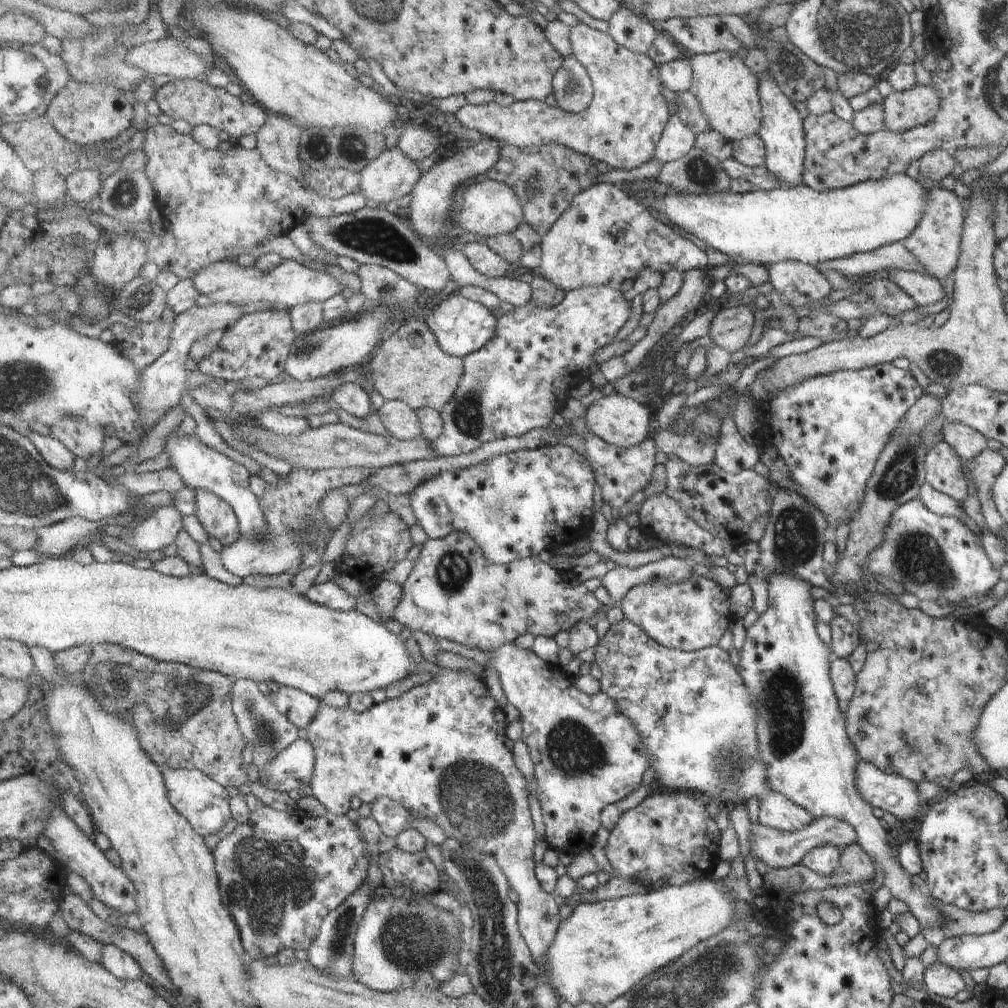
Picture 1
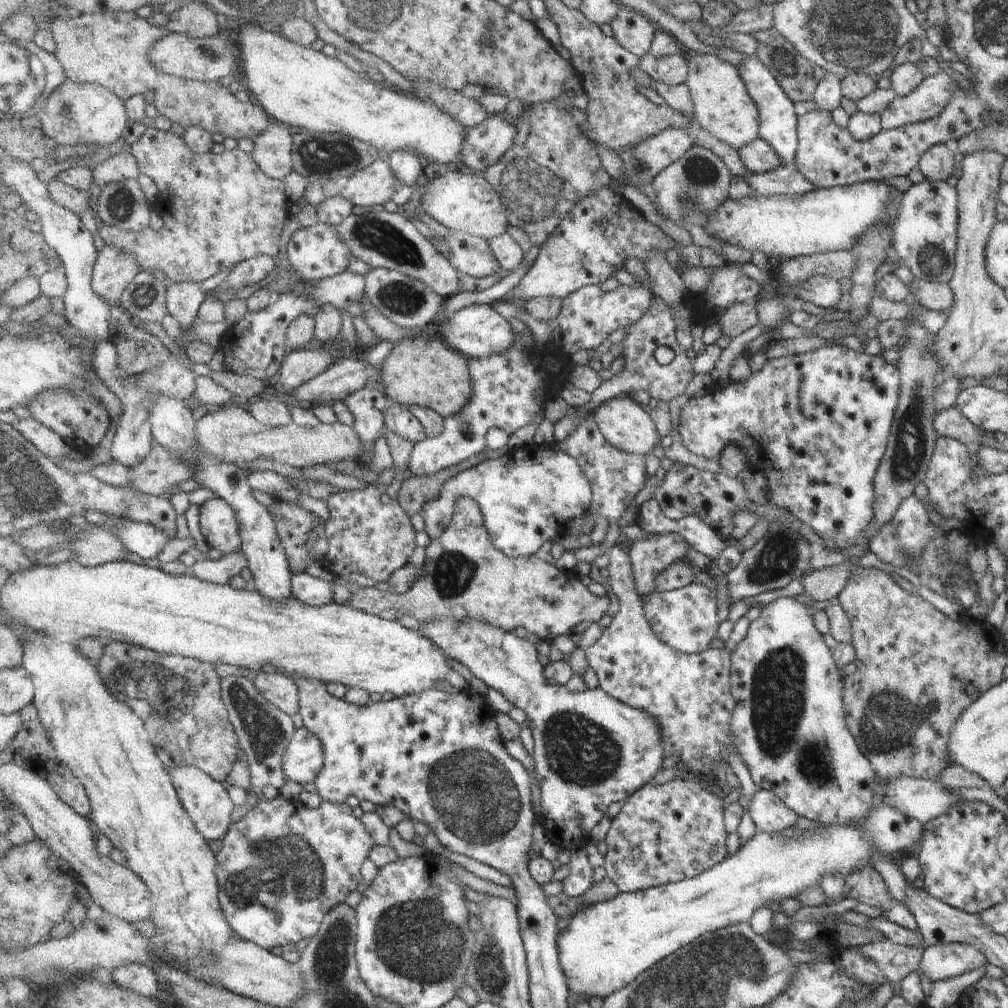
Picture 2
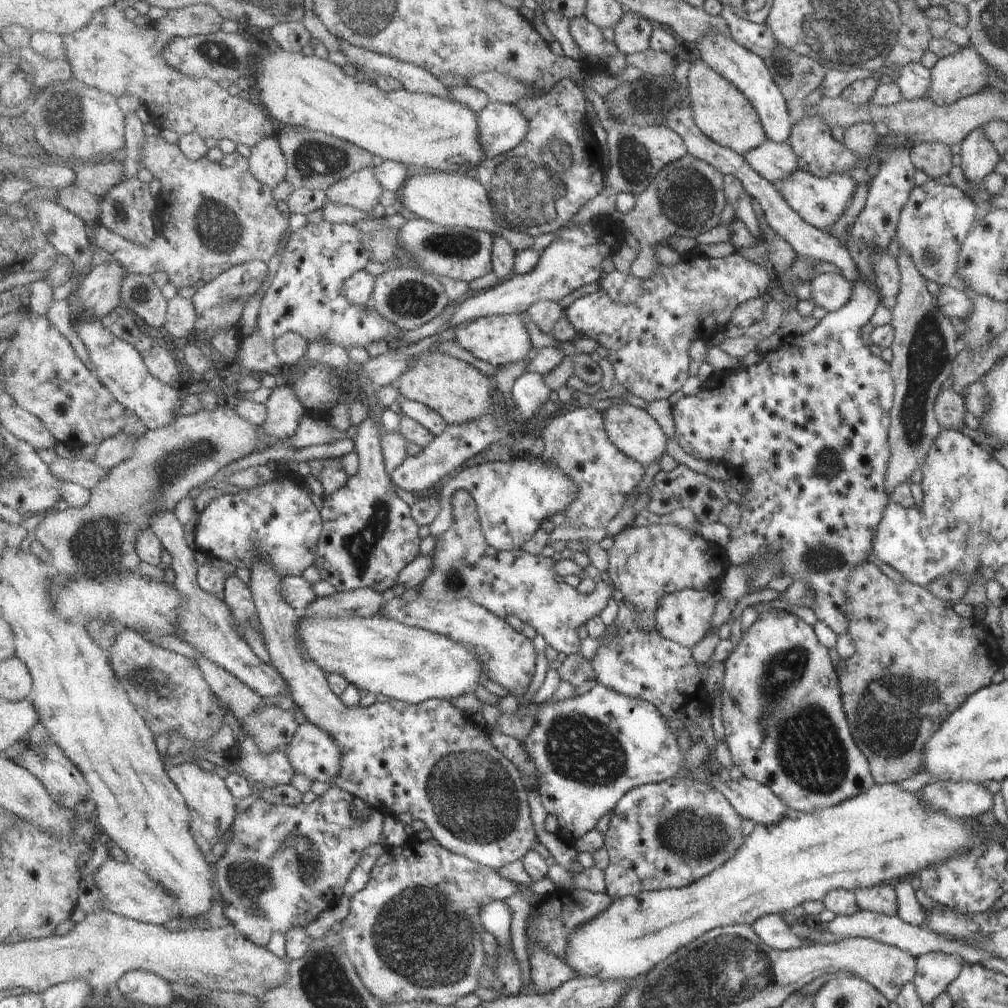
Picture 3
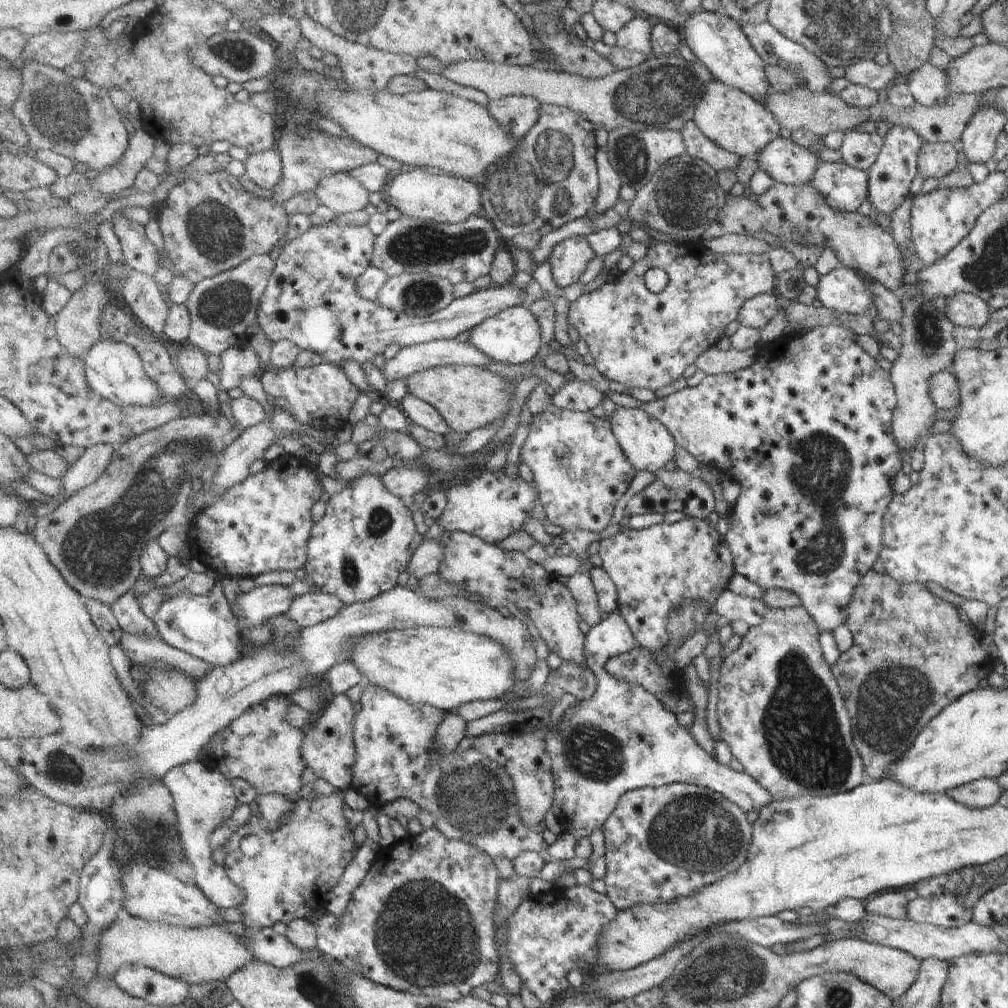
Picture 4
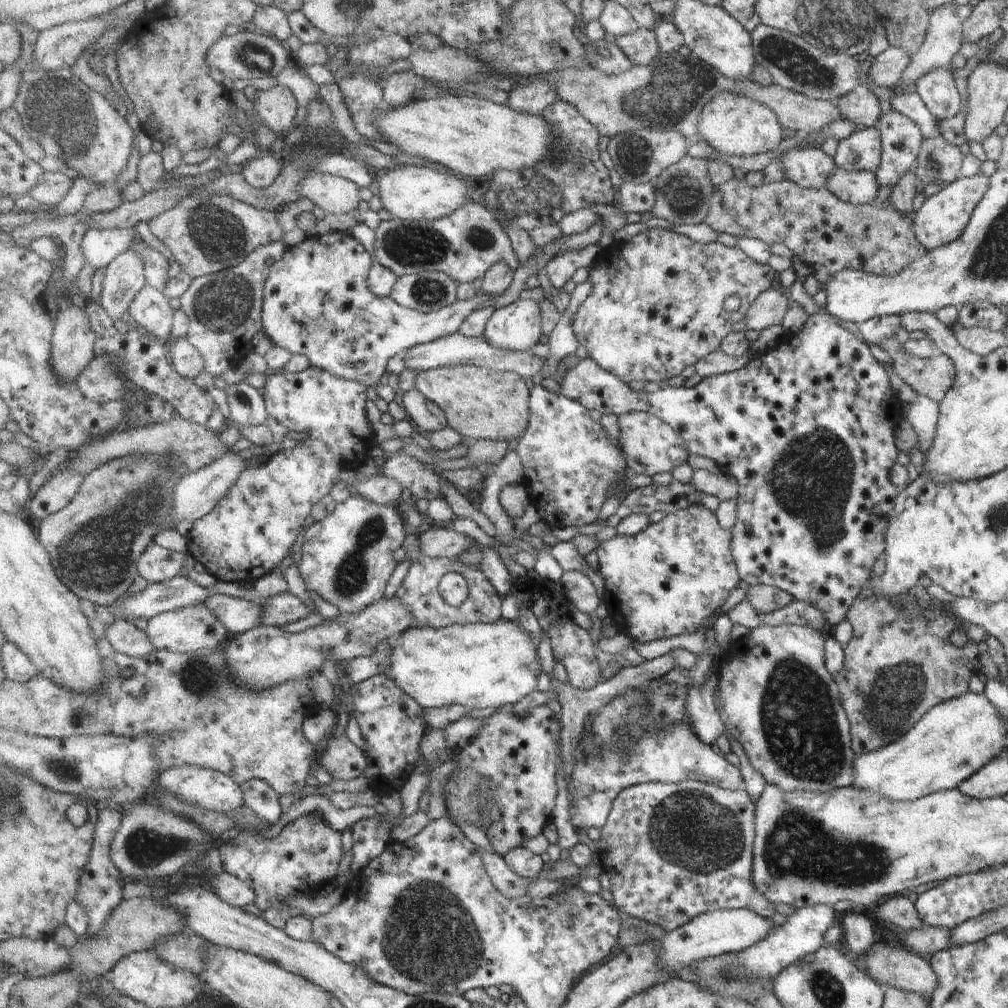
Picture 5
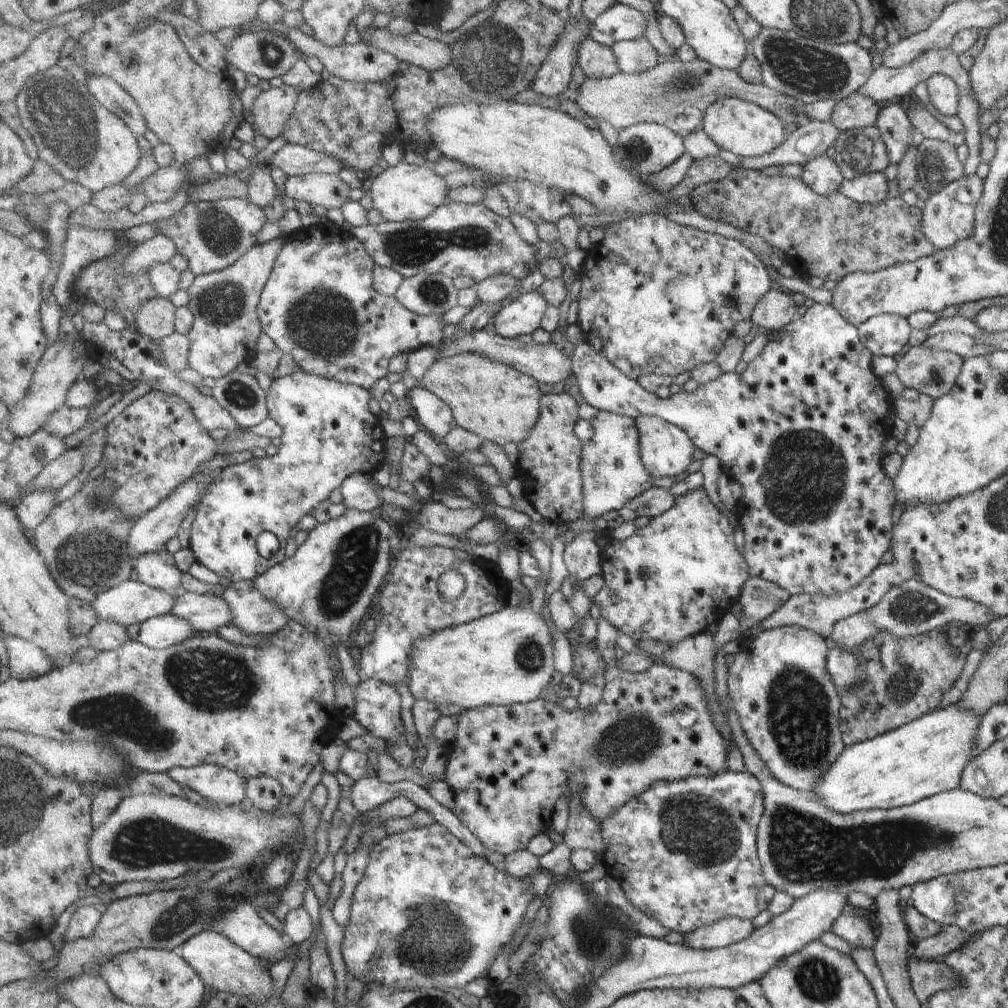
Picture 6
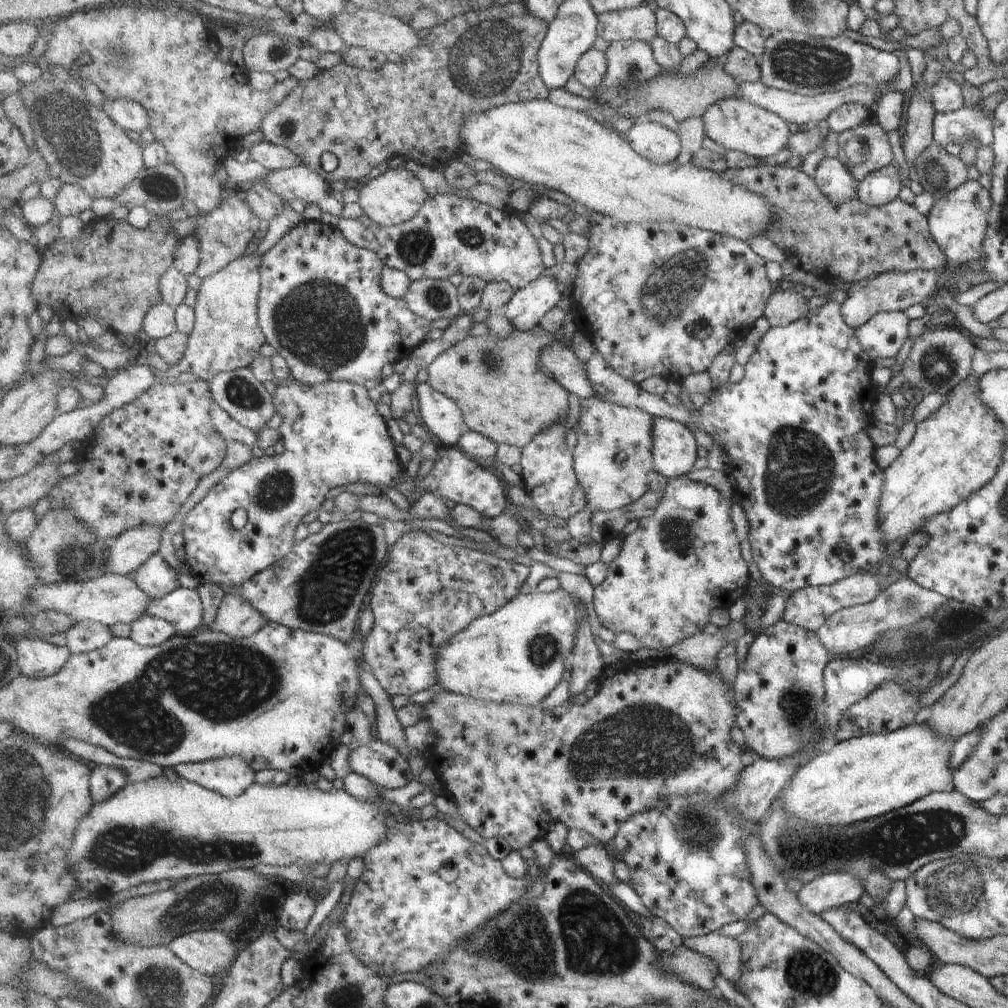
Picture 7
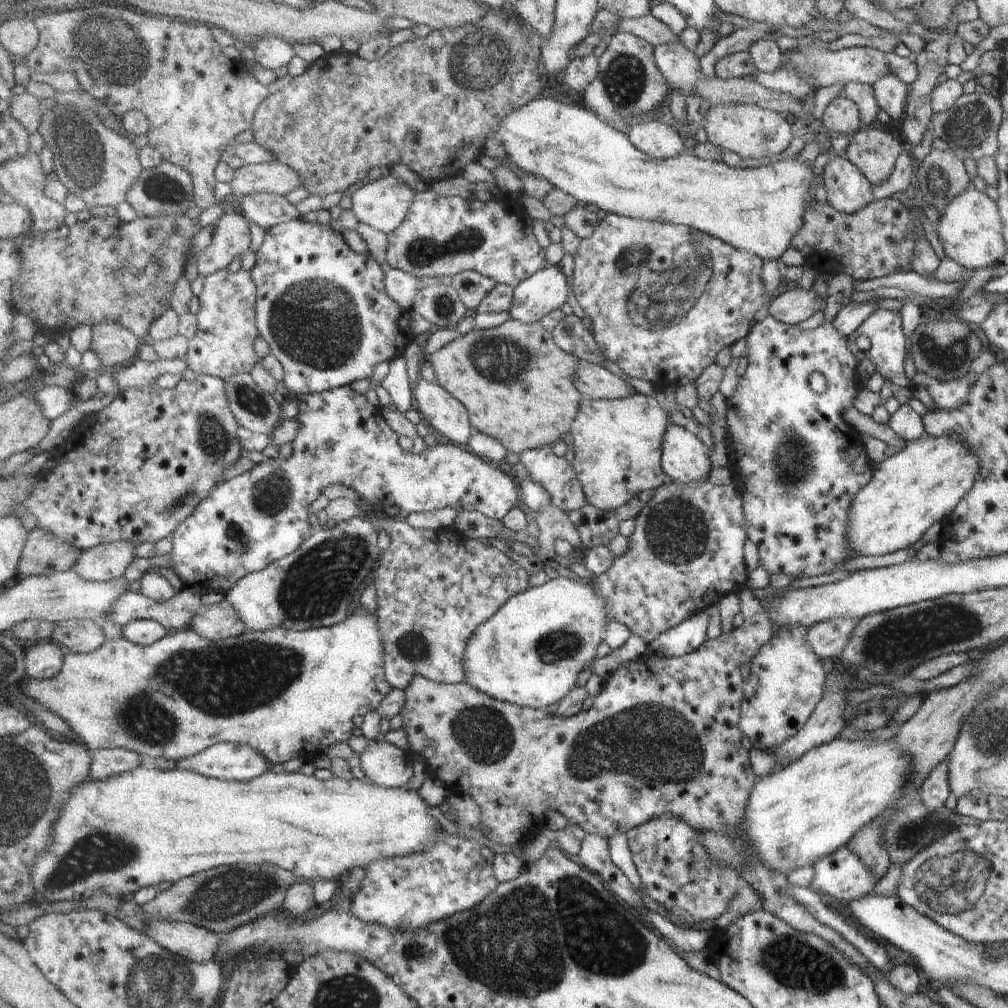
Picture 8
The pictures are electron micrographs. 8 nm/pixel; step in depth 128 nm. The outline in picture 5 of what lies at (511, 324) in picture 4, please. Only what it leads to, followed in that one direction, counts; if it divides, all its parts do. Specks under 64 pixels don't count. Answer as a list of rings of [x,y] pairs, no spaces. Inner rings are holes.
[[[518,300],[493,312],[483,336],[498,349],[533,352],[541,340],[543,322],[540,302]]]

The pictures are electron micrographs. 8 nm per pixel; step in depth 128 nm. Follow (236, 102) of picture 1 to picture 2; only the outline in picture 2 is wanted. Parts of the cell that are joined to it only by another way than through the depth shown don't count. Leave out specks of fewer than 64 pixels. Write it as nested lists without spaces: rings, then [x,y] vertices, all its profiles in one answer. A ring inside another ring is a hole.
[[[193,1],[179,7],[169,15],[169,26],[158,28],[133,12],[99,12],[83,14],[70,20],[54,19],[48,27],[57,44],[57,59],[61,62],[70,81],[93,83],[117,94],[127,101],[149,91],[154,94],[154,105],[159,114],[185,130],[201,126],[207,132],[215,132],[235,141],[248,138],[253,142],[269,130],[272,119],[251,100],[246,103],[237,100],[234,92],[218,82],[191,81],[157,70],[149,62],[149,50],[167,34],[183,34],[190,38],[216,36],[222,32],[216,21],[215,10],[203,3]]]

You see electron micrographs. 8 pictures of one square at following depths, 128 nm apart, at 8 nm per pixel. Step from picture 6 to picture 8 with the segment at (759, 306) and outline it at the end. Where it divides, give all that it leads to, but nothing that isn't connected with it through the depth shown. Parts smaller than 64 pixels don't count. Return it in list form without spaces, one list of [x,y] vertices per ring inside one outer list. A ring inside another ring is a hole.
[[[795,287],[785,290],[768,302],[768,315],[784,325],[798,325],[816,310],[823,309],[824,300],[815,291]]]

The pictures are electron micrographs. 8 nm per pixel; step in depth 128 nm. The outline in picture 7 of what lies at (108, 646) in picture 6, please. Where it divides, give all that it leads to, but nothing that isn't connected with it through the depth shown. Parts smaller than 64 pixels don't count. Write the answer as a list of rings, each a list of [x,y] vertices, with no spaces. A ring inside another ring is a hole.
[[[85,619],[66,633],[67,645],[72,654],[90,653],[105,648],[115,637],[106,624]]]

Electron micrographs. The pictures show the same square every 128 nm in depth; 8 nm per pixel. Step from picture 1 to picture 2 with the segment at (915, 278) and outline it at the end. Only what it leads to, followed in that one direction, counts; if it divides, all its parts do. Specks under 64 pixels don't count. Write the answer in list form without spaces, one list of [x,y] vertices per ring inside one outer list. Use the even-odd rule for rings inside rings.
[[[914,279],[907,288],[908,293],[916,294],[917,302],[921,302],[921,306],[927,310],[945,313],[953,306],[953,292],[946,284]]]

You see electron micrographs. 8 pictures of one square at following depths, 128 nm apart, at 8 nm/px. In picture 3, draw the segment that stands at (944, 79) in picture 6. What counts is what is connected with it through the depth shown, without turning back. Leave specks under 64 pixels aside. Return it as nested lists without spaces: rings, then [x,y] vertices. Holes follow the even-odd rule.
[[[918,62],[907,63],[899,69],[899,75],[894,83],[906,101],[920,99],[930,83],[930,69]]]

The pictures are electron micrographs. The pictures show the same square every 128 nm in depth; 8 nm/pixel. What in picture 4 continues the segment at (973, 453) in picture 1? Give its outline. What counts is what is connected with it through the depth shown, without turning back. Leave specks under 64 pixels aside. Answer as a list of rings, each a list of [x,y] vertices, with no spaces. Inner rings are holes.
[[[951,369],[942,370],[931,377],[928,393],[937,411],[948,411],[958,404],[958,382]]]

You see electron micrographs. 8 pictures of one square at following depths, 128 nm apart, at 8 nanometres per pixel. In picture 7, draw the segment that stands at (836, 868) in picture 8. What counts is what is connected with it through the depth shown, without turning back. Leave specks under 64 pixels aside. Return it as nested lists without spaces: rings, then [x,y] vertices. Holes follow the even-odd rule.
[[[831,873],[801,885],[795,895],[812,915],[820,915],[823,911],[857,902],[865,894],[862,886],[863,883],[850,875]]]

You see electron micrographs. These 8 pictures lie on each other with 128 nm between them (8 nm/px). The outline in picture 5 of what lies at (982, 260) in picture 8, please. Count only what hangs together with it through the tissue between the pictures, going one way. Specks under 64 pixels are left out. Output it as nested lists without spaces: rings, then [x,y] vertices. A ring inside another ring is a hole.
[[[981,174],[960,177],[943,185],[936,194],[925,197],[920,208],[911,216],[914,237],[925,251],[949,244],[961,236],[975,205],[988,189],[988,178]]]

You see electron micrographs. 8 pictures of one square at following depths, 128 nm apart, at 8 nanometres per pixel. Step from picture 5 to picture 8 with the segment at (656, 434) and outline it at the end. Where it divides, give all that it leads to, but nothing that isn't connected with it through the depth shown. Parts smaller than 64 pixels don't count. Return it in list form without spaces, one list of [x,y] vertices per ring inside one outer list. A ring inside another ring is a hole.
[[[669,421],[662,442],[662,467],[673,481],[697,483],[709,472],[707,448],[693,432]]]

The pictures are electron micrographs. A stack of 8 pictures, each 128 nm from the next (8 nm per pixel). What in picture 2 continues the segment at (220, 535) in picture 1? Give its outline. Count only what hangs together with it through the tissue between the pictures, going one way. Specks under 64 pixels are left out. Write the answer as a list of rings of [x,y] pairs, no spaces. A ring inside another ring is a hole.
[[[220,497],[201,506],[201,530],[207,544],[222,555],[243,552],[241,524],[231,504]]]

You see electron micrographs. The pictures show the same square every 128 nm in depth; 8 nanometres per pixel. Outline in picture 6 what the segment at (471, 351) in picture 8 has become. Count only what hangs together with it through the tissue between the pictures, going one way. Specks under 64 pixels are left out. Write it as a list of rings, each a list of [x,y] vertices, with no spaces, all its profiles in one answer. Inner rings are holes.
[[[463,353],[456,357],[439,359],[431,365],[419,384],[433,391],[433,394],[452,408],[457,426],[480,436],[484,441],[501,446],[509,442],[519,444],[529,436],[532,428],[540,420],[540,400],[543,394],[539,390],[539,381],[518,371],[515,367],[495,362],[484,355]]]

